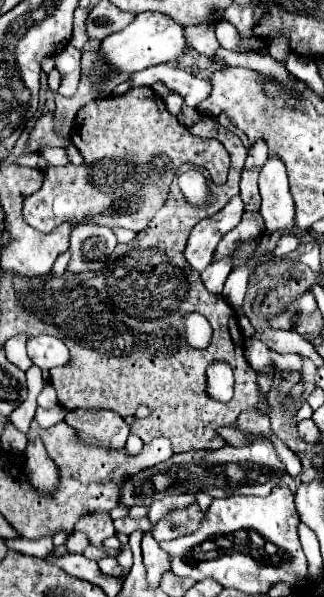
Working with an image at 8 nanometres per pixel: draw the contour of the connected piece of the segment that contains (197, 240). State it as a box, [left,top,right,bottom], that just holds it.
[184,197,244,273]

